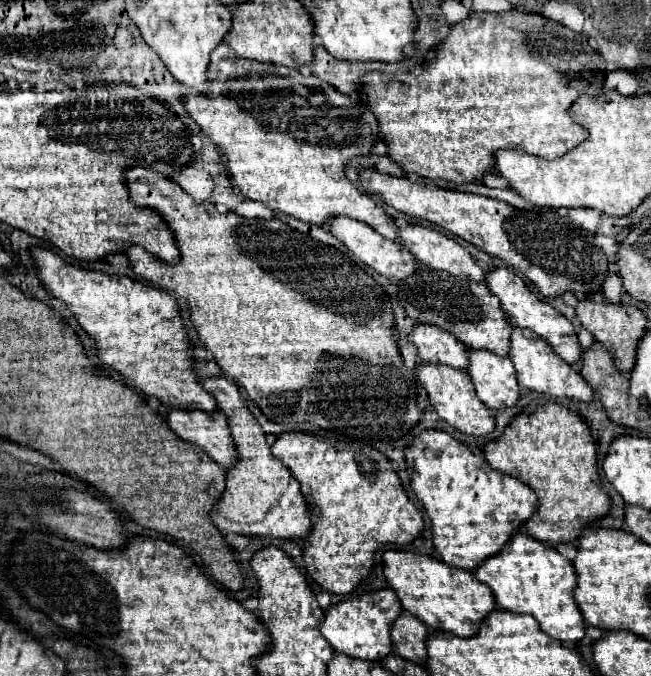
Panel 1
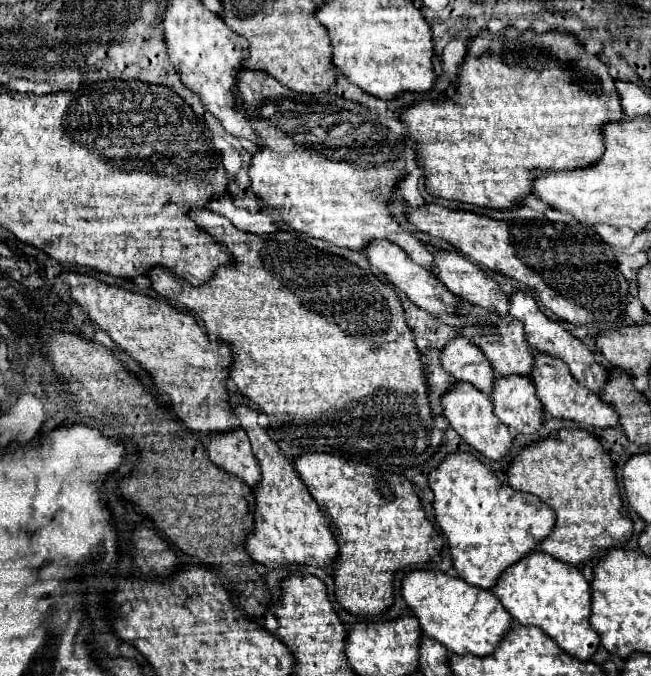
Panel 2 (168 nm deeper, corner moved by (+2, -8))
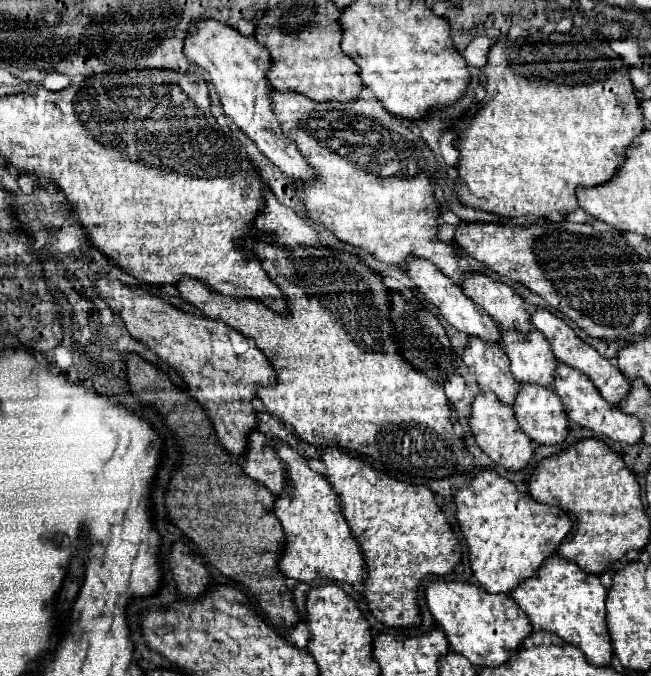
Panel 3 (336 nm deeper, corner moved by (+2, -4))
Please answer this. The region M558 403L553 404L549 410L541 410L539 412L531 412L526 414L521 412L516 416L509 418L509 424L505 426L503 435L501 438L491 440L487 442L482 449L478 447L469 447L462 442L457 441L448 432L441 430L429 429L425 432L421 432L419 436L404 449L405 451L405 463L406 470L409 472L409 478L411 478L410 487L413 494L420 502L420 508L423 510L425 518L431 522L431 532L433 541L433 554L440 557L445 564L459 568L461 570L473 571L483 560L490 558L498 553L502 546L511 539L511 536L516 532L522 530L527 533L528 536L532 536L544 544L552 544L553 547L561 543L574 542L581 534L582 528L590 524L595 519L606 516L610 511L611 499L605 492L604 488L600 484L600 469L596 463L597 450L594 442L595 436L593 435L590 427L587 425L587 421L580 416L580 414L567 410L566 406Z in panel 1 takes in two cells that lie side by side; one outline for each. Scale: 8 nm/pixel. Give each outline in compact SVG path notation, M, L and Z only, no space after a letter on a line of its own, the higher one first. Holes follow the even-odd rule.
M553 404L549 410L531 414L521 412L509 418L501 438L487 442L482 448L491 468L518 478L535 491L538 508L521 530L553 547L574 542L583 527L610 512L612 503L600 484L595 436L580 414L561 405Z
M425 430L416 436L404 451L405 469L411 478L411 490L419 500L425 518L431 522L433 554L453 568L473 571L483 560L498 553L538 508L535 491L527 484L518 478L494 470L484 459L482 449L470 448L457 441L448 432Z

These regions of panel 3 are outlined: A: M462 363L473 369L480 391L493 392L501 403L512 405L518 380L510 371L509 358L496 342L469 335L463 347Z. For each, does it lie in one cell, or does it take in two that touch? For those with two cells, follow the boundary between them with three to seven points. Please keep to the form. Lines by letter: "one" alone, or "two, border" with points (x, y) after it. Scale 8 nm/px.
A: one

